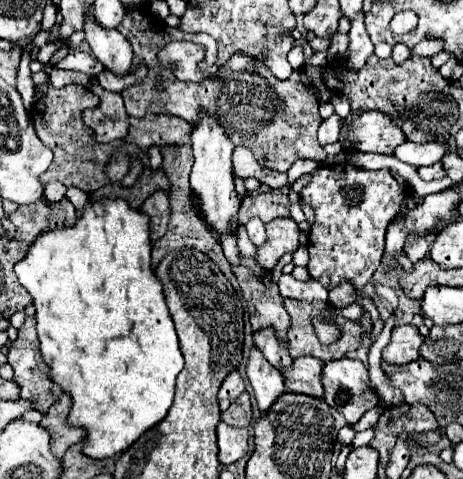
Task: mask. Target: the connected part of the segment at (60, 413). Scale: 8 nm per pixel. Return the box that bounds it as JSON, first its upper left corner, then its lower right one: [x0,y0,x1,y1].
[40,394,84,458]

